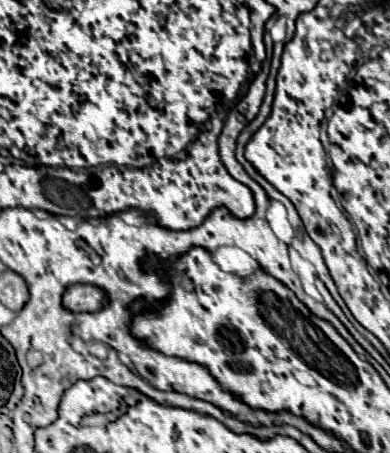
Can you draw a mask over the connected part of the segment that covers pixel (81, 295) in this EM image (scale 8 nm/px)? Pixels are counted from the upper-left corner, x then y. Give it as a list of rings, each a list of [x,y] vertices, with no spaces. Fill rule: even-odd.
[[[74,284],[66,288],[62,296],[62,306],[70,312],[96,312],[98,308],[102,308],[102,302],[104,292],[88,284]]]

